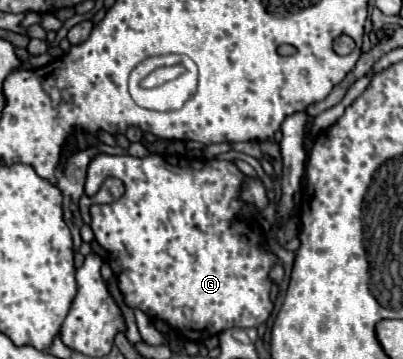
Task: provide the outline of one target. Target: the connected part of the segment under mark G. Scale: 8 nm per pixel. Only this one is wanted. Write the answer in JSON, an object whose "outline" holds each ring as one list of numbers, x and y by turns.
{"outline":[[98,154,92,158,92,162,88,164,88,178,86,178,86,196,94,196,100,188,100,184,104,182,104,176,116,176,124,182,124,196,112,204,94,204,90,206,90,214,92,221,90,226,96,234,98,244,110,254,110,268,114,270,114,274,118,276,120,282,120,290,124,294,124,300,130,308,140,308,142,312,146,312,148,316,156,316,166,320,172,328,182,330,184,334,192,336,194,342,204,342,206,338,220,334,222,330,228,328,250,328,250,326,260,326,268,320,268,316,272,314,272,300,270,300,270,286,272,282,268,280,268,272,270,268,276,264,276,254,262,254,262,228,258,224,248,224,244,220,236,220,236,212,242,208,242,202,238,200,240,196,240,188,242,188,242,178,244,174,232,164,232,161,226,161,219,158,211,160,197,160,196,168,194,166,170,166,160,154,148,154,144,158,136,158,130,154,124,156,110,156,110,154]]}

